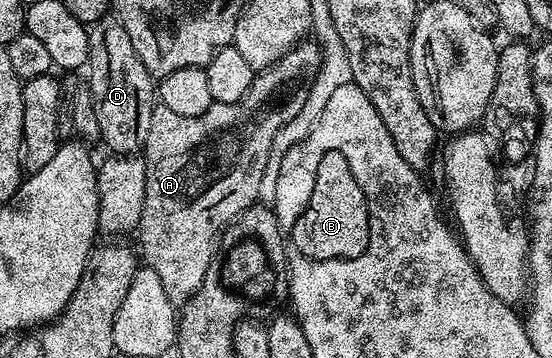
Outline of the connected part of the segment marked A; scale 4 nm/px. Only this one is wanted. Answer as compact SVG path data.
M315 39L301 40L278 62L253 75L250 90L241 100L233 104L213 102L201 116L182 118L182 114L174 114L174 110L153 107L150 130L142 149L146 166L146 202L142 202L138 252L143 263L162 278L162 286L166 286L166 294L174 306L183 306L200 289L206 274L212 271L218 256L216 235L220 231L221 235L260 200L262 174L266 174L274 138L278 130L282 130L282 126L286 126L286 122L290 122L290 118L294 118L294 114L302 108L302 102L306 100L320 69L321 55L321 45Z

